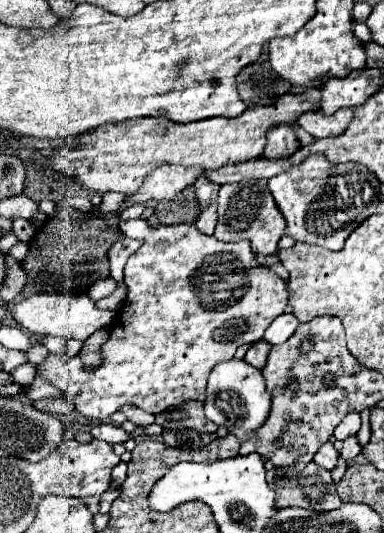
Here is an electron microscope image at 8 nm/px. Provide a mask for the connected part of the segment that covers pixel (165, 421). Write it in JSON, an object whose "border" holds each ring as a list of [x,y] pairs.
{"border":[[[187,402],[181,404],[179,408],[173,408],[171,412],[163,412],[155,416],[155,422],[159,426],[163,426],[165,430],[179,430],[179,428],[191,428],[191,430],[199,430],[199,432],[217,432],[217,426],[211,424],[205,418],[203,412],[203,404],[201,402]]]}

